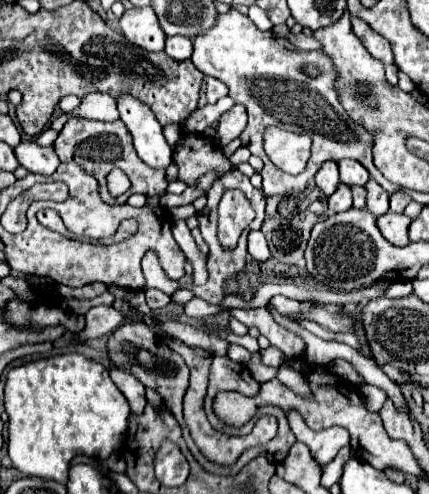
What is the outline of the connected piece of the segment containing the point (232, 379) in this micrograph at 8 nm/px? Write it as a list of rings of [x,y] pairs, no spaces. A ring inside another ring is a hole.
[[[214,356],[212,368],[210,368],[210,386],[206,396],[206,414],[208,418],[214,416],[212,402],[214,396],[222,390],[234,390],[244,396],[256,396],[260,390],[260,384],[252,378],[248,368],[244,364],[232,362],[226,356]]]

